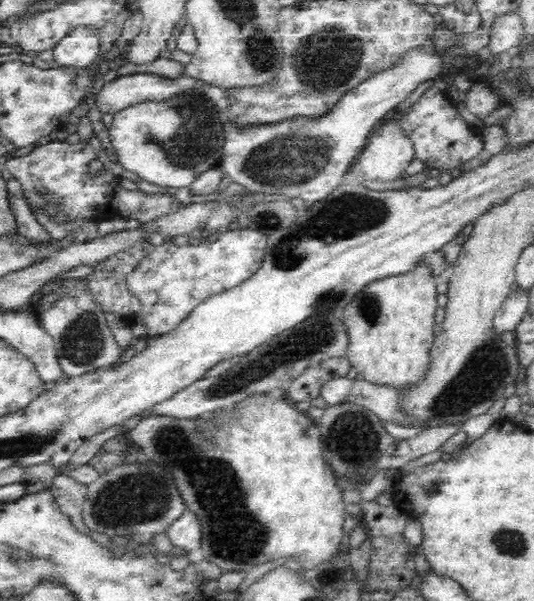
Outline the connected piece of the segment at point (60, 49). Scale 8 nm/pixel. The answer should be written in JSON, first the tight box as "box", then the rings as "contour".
{"box":[53,25,101,69],"contour":[[[77,25],[53,49],[56,61],[84,69],[101,55],[101,39],[93,25]]]}

